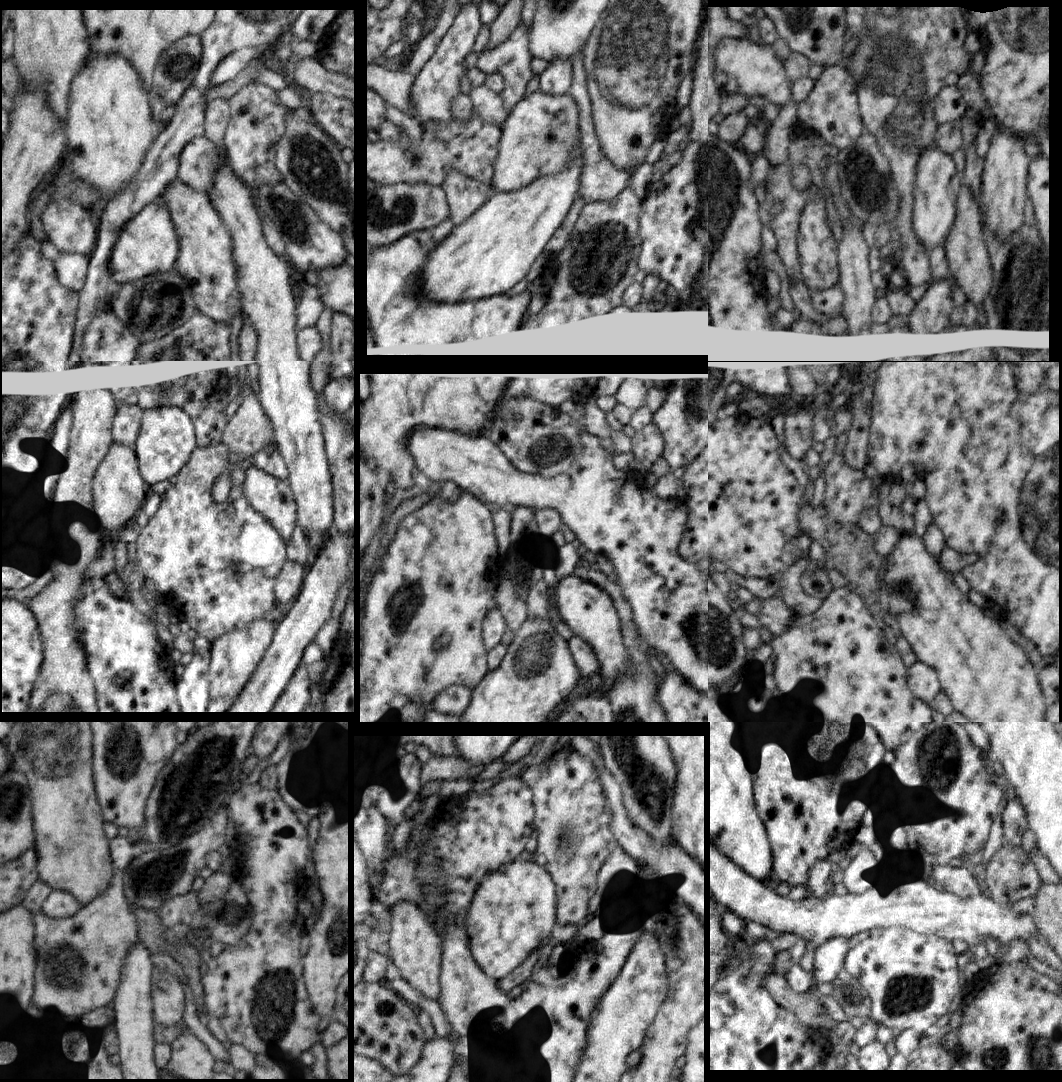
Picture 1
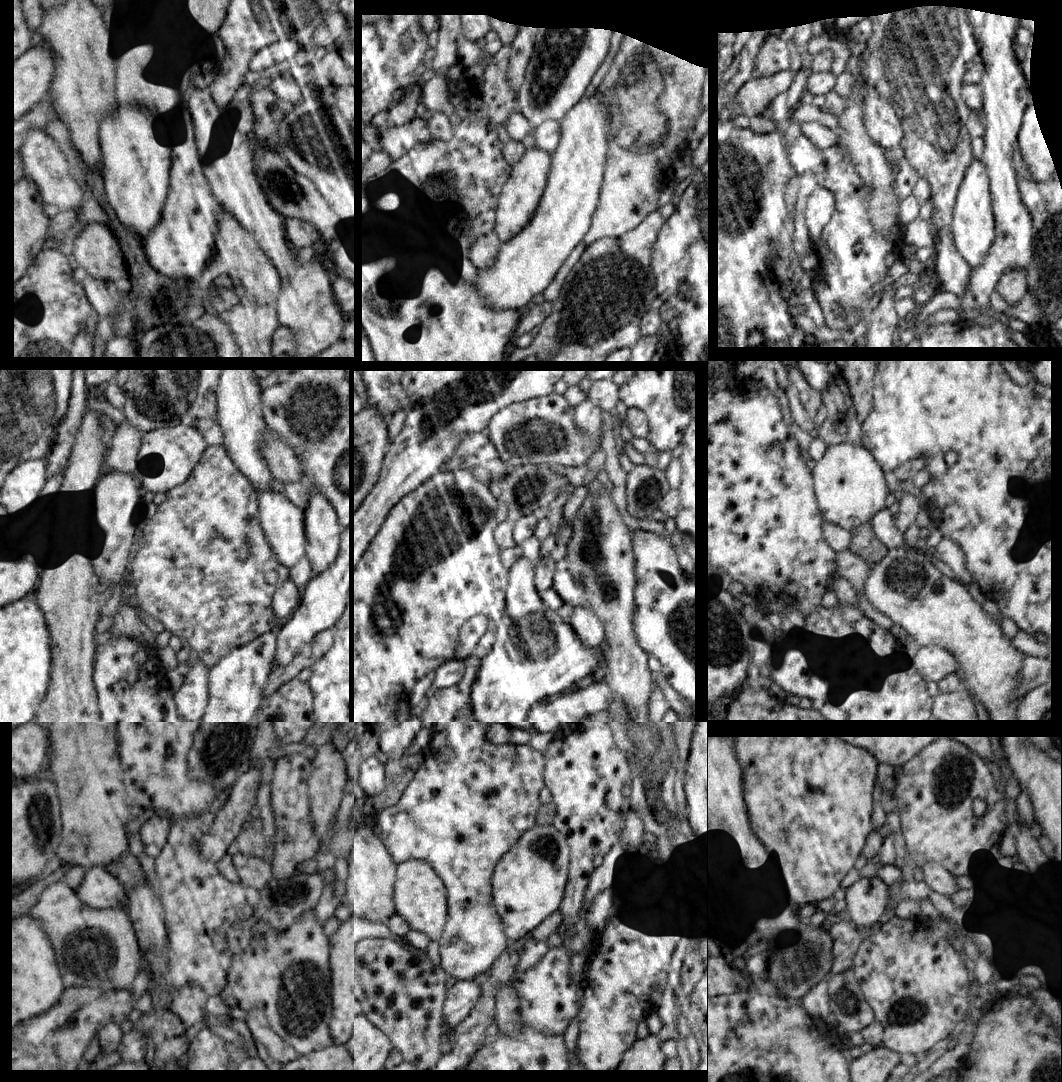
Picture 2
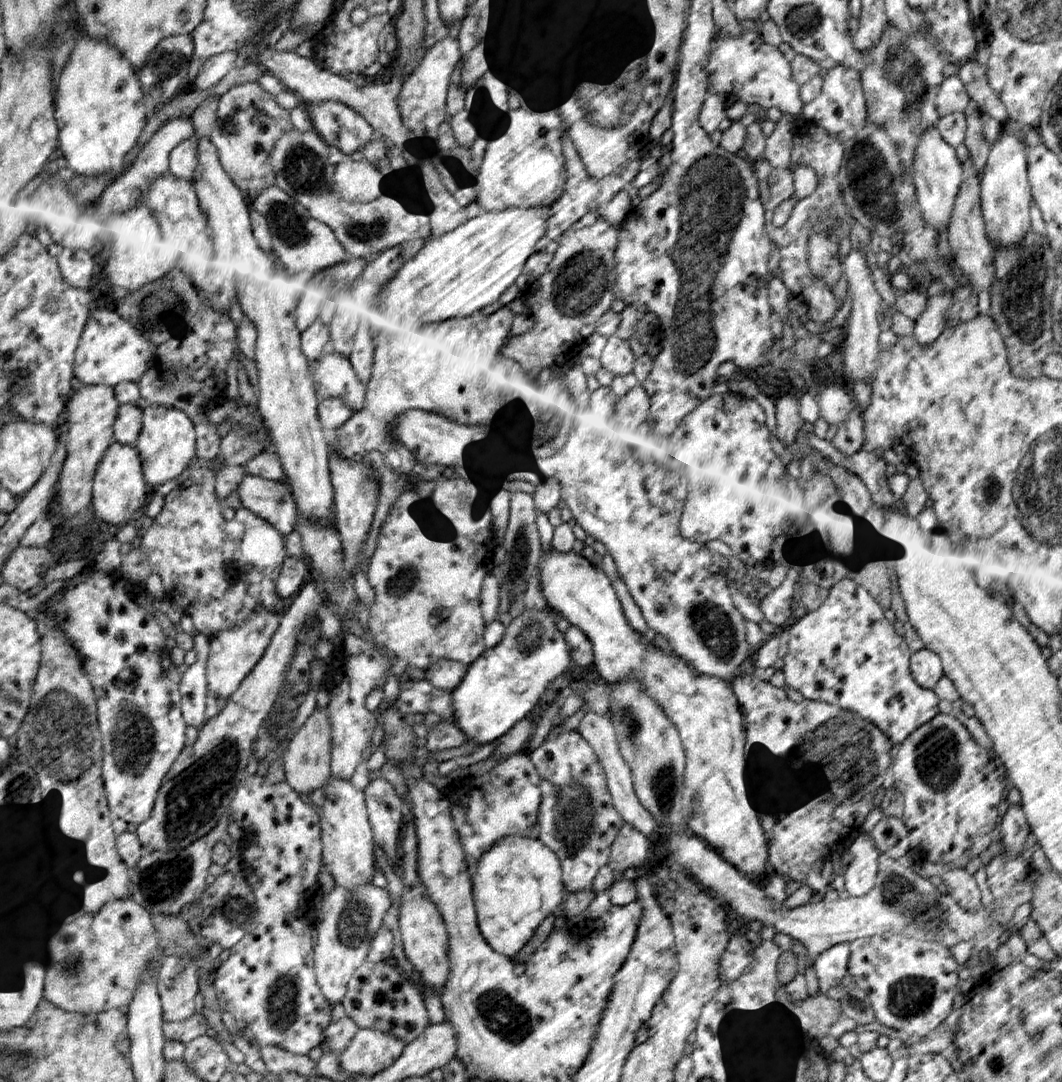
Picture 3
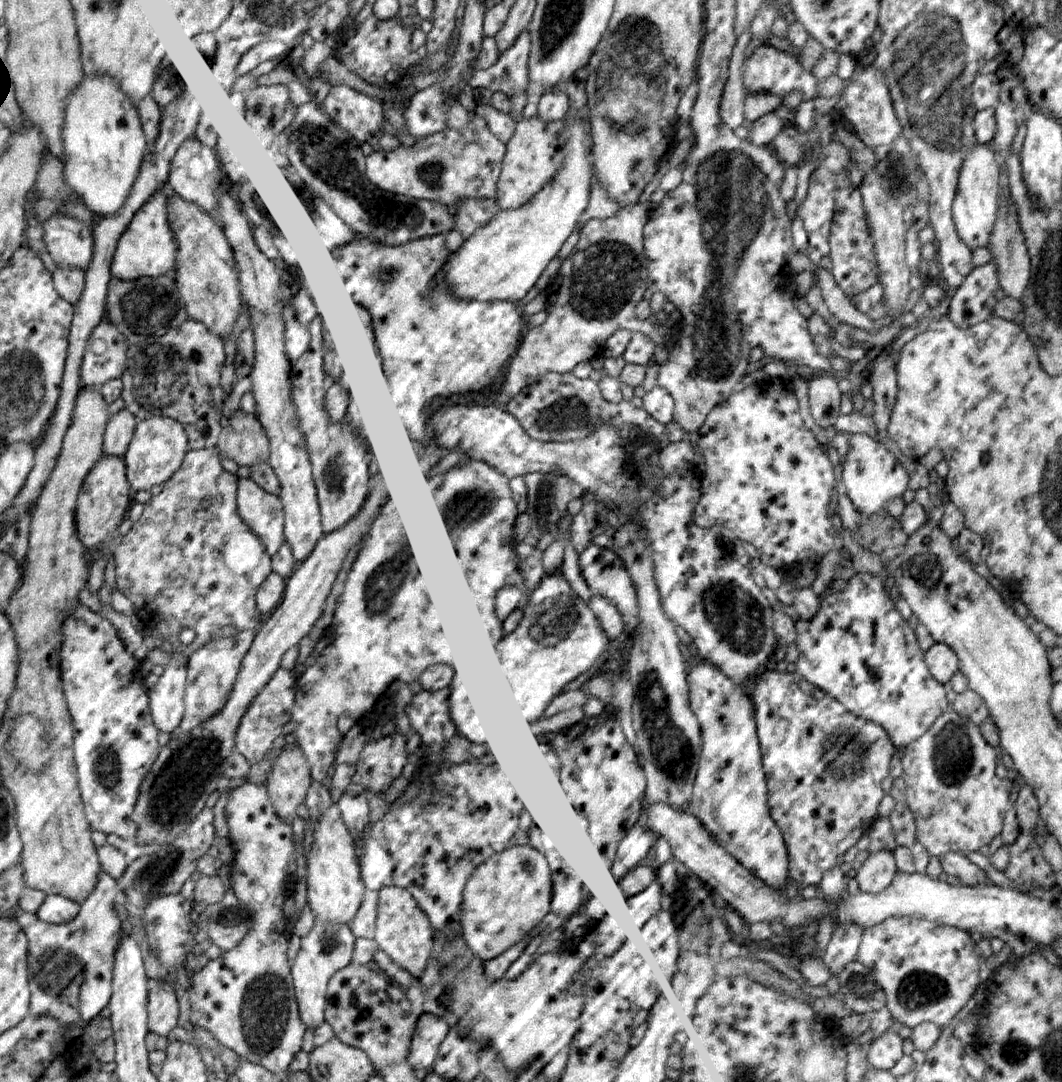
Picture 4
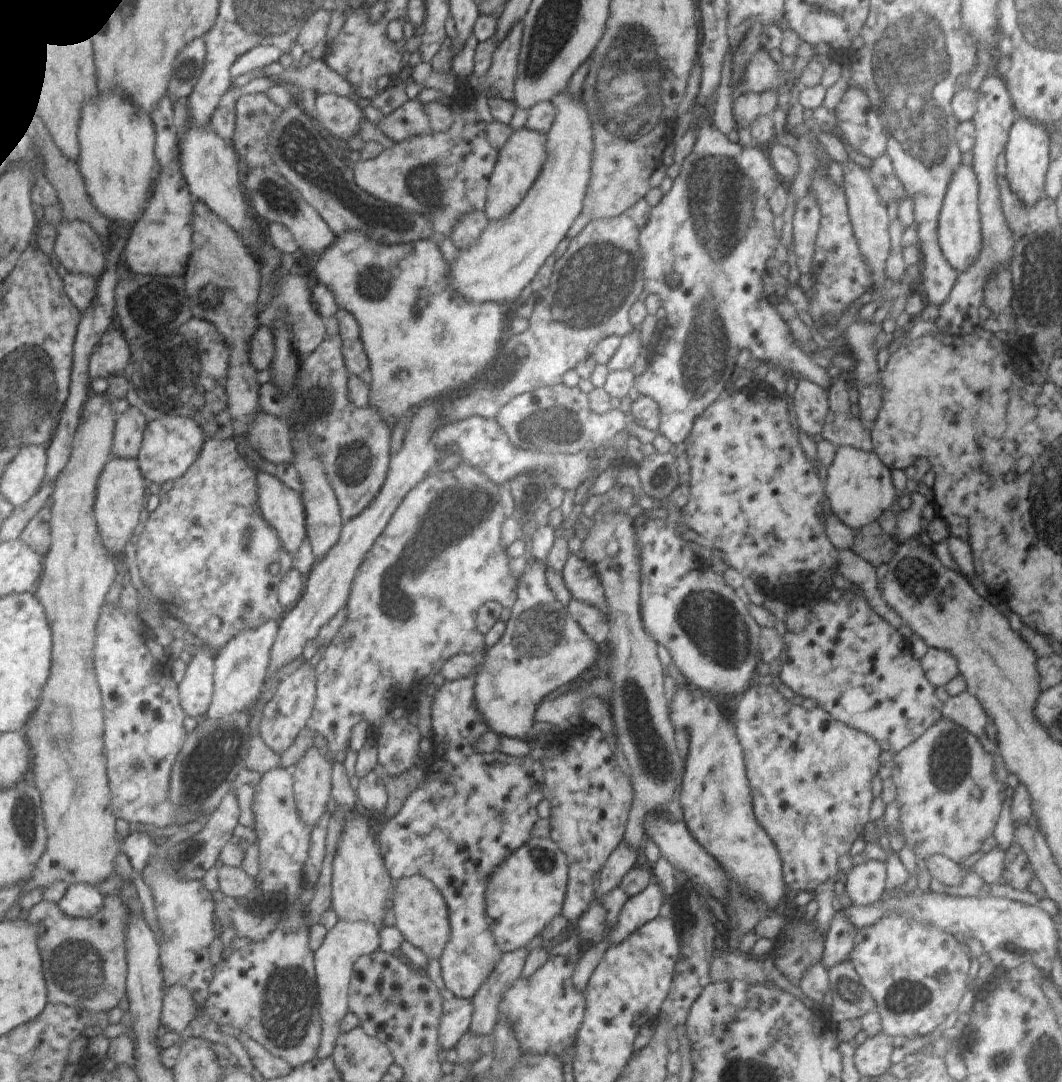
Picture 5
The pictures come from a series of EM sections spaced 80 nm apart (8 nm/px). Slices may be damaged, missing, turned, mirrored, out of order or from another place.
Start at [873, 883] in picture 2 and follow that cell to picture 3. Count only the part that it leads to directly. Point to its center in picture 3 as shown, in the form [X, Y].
[862, 875]

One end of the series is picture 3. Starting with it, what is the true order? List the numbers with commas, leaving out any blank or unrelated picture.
3, 1, 4, 5, 2

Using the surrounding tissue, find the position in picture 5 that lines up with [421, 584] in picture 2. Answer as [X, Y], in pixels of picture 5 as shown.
[435, 574]

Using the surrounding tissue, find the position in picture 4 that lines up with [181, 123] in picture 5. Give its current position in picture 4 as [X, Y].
[170, 128]

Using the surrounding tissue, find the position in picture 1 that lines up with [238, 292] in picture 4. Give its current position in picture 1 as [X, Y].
[249, 290]

